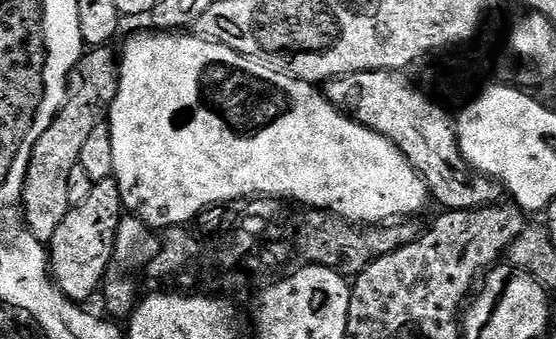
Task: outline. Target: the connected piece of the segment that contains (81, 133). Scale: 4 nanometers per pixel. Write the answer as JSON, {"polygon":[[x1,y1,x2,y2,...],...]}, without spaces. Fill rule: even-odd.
{"polygon":[[98,46,86,49,69,77,69,87,65,93,63,108,55,116,51,128,39,136,27,164,27,176,21,193,21,212,25,227,35,236,35,240,48,243,55,236,63,216,71,209,67,196,67,179,71,168,77,166,79,152,93,129,99,128,108,119,109,110,117,95,117,75,119,62,110,47]]}

